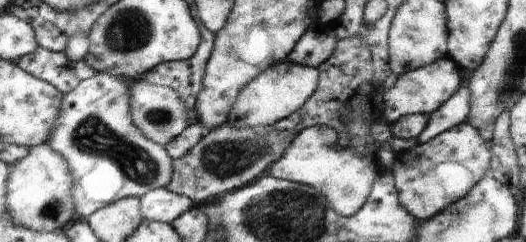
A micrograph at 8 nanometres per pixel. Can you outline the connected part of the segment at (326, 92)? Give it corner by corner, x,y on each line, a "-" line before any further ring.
361,37
344,38
337,42
334,53
318,66
316,91
300,110
269,126
232,127
228,124
206,131
205,136
189,154
173,160
172,180
165,188
190,198
195,205
208,204
231,191
257,181
266,172
268,164
280,161
286,150
309,127
330,127
338,132
340,145
348,144
346,126
340,122
341,109
366,82
374,80
371,51

